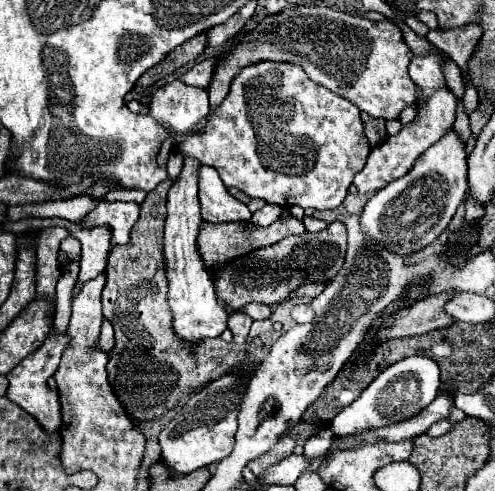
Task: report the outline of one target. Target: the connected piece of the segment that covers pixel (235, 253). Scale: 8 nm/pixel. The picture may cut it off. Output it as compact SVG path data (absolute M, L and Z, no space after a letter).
M294 216L286 220L276 220L274 224L260 228L252 222L230 222L230 224L201 224L198 234L198 252L202 254L202 260L206 264L206 270L216 270L222 264L228 264L230 260L236 260L242 254L248 254L252 250L270 246L274 242L280 242L288 234L302 234L304 224L296 220Z

